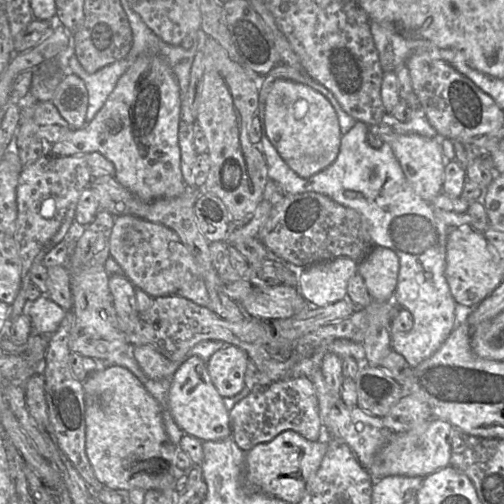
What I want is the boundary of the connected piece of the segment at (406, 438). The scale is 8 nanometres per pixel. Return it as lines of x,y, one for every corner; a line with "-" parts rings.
432,418
421,427
405,433
394,433
390,440
375,455
366,469
376,482
387,476
422,477
432,474
450,464
451,447
449,435
452,425
444,420

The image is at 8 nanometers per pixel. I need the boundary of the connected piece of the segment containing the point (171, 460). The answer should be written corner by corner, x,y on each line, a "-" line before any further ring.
108,365
84,384
86,454
97,479
117,490
175,488
176,447
167,436
157,400
128,369

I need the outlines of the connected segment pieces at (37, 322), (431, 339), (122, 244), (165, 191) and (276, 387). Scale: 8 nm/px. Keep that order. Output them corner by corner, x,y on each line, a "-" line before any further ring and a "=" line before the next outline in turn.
42,295
34,301
27,301
22,313
31,319
32,334
43,336
54,333
67,316
67,311
47,295
=
356,121
354,126
342,135
339,154
334,163
310,178
300,177
286,164
266,136
264,126
262,137
256,146
265,156
269,179
277,182
287,195
316,192
329,197
342,206
358,211
367,220
369,234
375,245
395,252
400,266
393,301
397,306
411,312
414,325
408,332
391,334
391,349
401,354
410,367
414,368
440,348
455,325
457,302
451,294
445,277
446,245
451,227
436,216
431,203
423,200
413,190
390,144
384,142
381,148
374,149
368,144
368,133
369,126
=
134,215
116,216
110,240
110,257
121,267
121,272
152,298
177,295
177,292
194,280
201,279
198,265
170,228
=
143,55
122,75
94,119
50,144
50,155
97,152
113,163
114,178
141,200
180,196
189,188
181,171
181,109
180,88
170,66
156,55
=
310,378
282,379
266,390
250,392
229,411
231,438
245,452
267,443
284,431
295,431
309,441
321,440
324,434
319,417
316,389

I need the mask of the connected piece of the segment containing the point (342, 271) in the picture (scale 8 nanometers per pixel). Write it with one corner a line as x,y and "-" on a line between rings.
339,257
298,270
296,287
311,307
323,307
347,298
348,281
357,271
358,262

